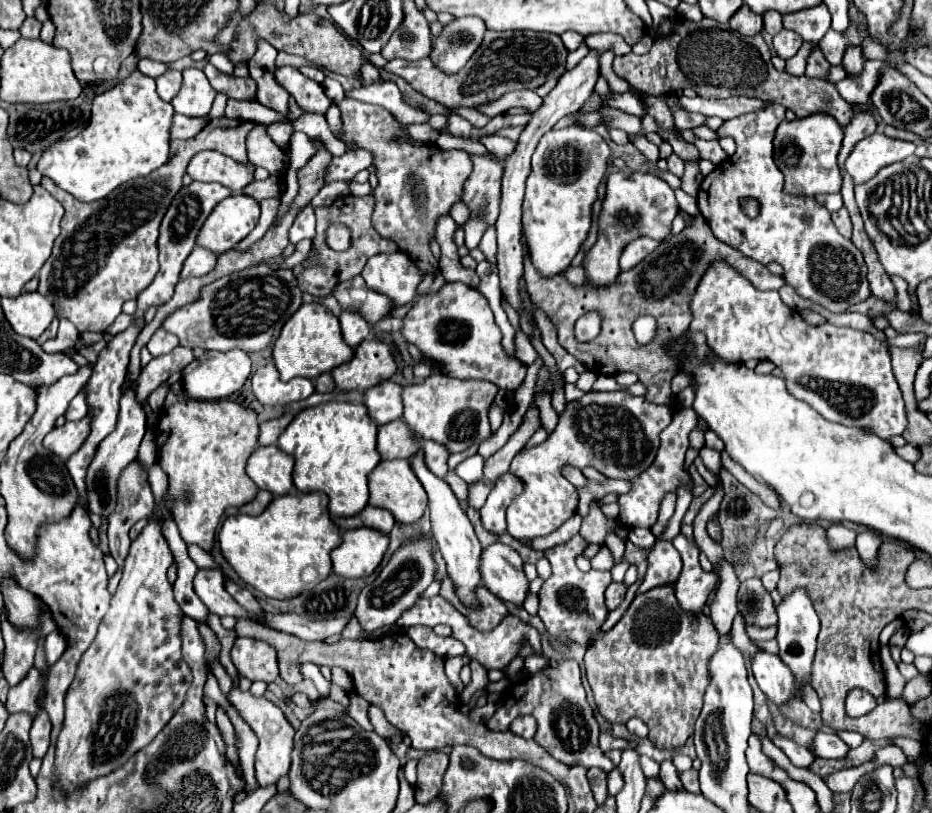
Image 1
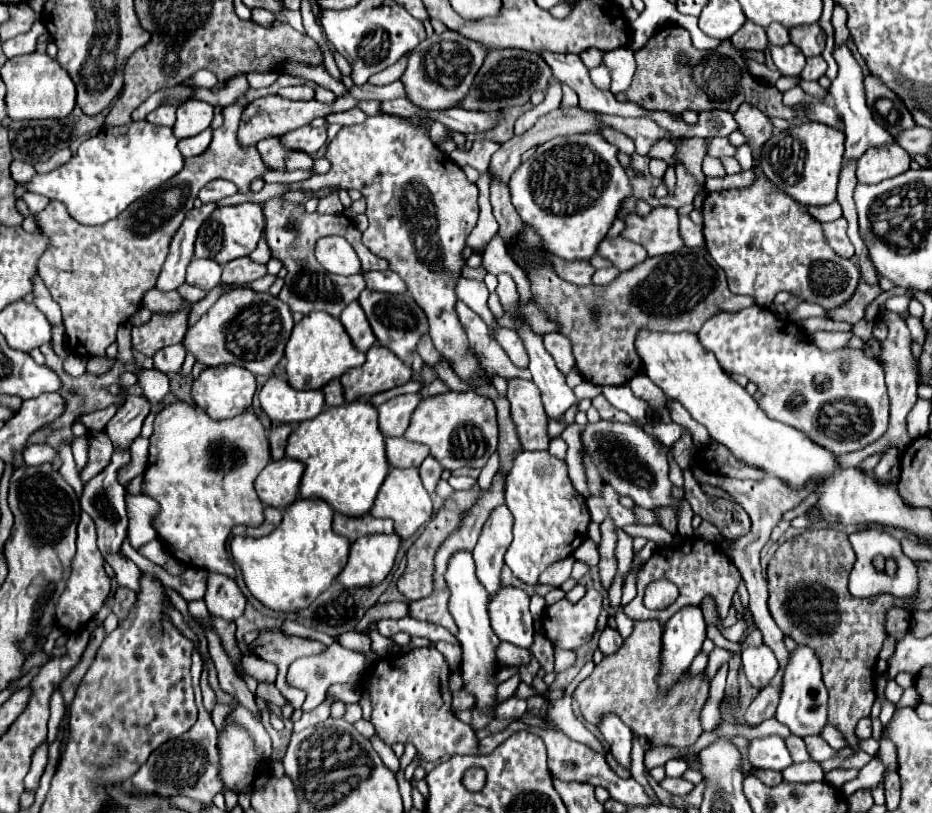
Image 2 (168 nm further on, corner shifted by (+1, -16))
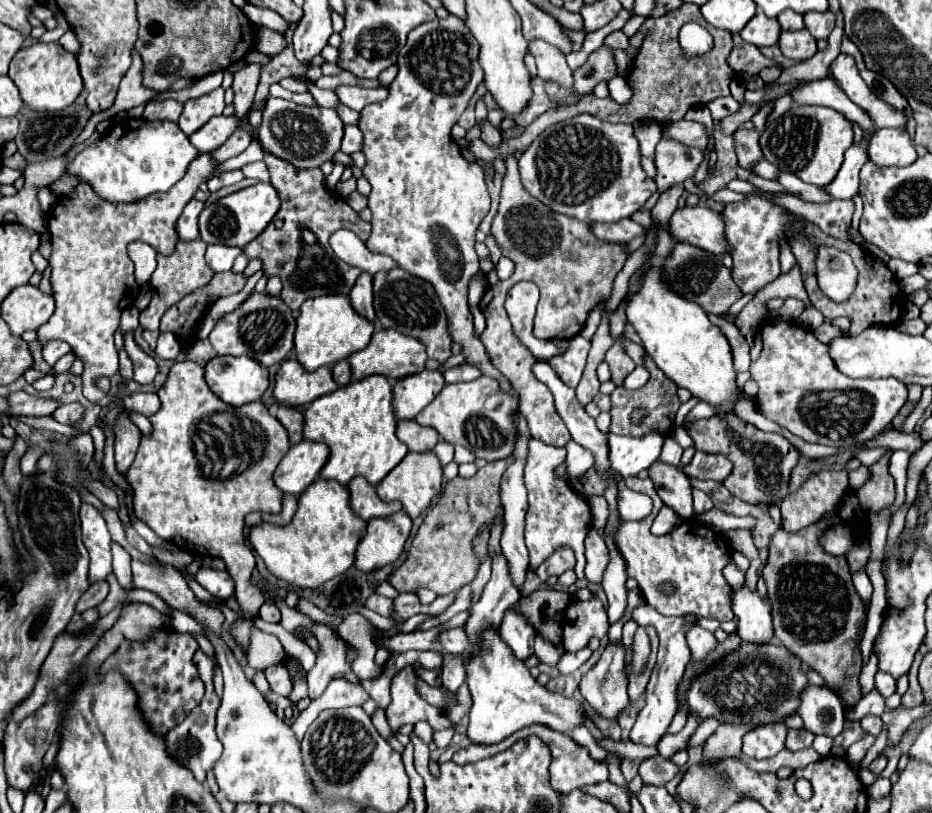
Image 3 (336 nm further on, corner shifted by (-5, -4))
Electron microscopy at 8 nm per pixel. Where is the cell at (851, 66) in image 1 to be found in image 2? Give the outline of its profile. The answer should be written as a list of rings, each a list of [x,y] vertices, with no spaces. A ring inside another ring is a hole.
[[[839,46],[839,48],[833,50],[833,58],[835,58],[837,64],[839,64],[839,74],[837,74],[837,78],[831,82],[829,94],[833,96],[835,110],[837,110],[837,114],[841,116],[843,132],[845,132],[845,136],[847,136],[847,140],[845,140],[845,154],[843,154],[843,168],[845,168],[845,164],[857,162],[859,156],[863,156],[869,148],[893,142],[893,136],[891,136],[889,132],[885,132],[885,128],[881,128],[881,126],[873,120],[873,116],[871,116],[871,112],[869,112],[867,104],[865,104],[863,74],[861,74],[861,68],[859,68],[859,64],[855,62],[851,50],[849,50],[847,46]]]

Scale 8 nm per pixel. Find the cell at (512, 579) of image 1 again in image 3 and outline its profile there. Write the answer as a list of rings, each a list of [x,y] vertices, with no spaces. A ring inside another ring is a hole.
[[[513,606],[507,608],[499,632],[503,634],[503,640],[509,644],[509,648],[515,652],[519,660],[525,660],[527,656],[533,654],[535,628],[527,620],[527,616],[519,612],[519,608],[513,608]]]

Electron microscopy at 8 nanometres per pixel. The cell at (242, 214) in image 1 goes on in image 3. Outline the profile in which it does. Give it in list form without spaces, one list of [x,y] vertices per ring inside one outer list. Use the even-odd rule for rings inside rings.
[[[261,182],[255,186],[243,188],[239,192],[233,192],[225,198],[219,198],[217,202],[209,204],[199,216],[201,240],[205,244],[225,244],[225,246],[245,248],[253,238],[257,238],[267,228],[267,224],[279,210],[279,204],[281,202],[279,202],[277,190],[271,184],[261,184]]]

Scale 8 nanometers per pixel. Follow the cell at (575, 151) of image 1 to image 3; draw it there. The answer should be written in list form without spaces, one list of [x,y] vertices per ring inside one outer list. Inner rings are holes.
[[[581,114],[571,118],[569,122],[559,122],[539,134],[519,158],[519,172],[523,188],[533,198],[549,206],[553,212],[585,222],[589,228],[595,222],[617,222],[631,216],[657,190],[655,180],[649,178],[641,168],[641,152],[633,136],[633,126],[601,122],[591,114]]]

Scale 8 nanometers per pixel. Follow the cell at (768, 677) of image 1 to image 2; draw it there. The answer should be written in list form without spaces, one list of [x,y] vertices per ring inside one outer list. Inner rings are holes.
[[[765,644],[761,646],[747,646],[741,654],[743,668],[747,674],[747,680],[755,688],[763,688],[769,684],[769,680],[777,674],[777,658],[773,656],[773,650]]]

